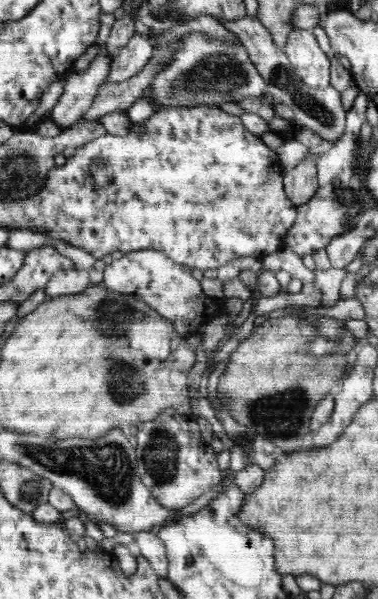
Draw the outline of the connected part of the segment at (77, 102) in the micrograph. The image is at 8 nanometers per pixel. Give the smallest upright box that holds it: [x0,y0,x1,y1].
[46,48,114,129]

